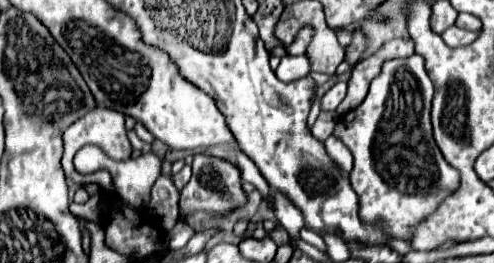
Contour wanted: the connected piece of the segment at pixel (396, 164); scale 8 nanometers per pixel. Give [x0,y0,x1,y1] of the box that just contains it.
[333,56,459,244]

